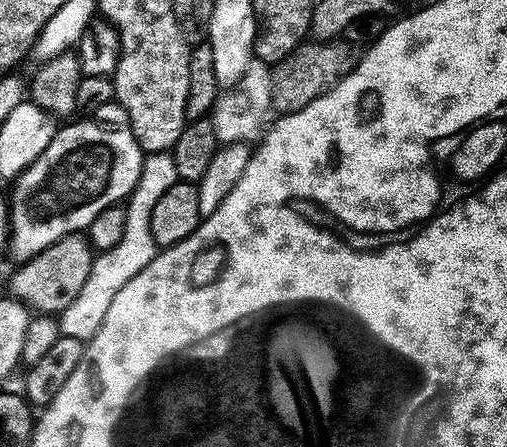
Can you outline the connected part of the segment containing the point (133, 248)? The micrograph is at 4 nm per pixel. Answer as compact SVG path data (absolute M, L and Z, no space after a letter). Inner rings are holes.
M154 152L145 155L138 182L124 208L126 230L122 230L122 239L118 241L118 246L99 253L93 259L90 278L86 278L78 298L74 298L74 302L70 302L70 306L66 306L66 310L59 313L59 329L63 335L85 342L91 340L98 326L102 326L102 318L106 318L106 310L110 310L110 302L114 302L114 294L118 294L118 290L122 290L122 286L126 286L126 282L130 282L134 274L141 272L155 258L158 247L150 230L151 211L154 210L162 194L166 194L166 190L174 186L177 180L175 162L171 154Z

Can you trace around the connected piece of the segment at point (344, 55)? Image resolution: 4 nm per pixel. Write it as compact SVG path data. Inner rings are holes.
M343 38L300 44L285 60L280 60L272 68L272 107L277 113L287 114L310 106L310 102L314 102L314 98L322 98L338 82L342 82L342 78L349 76L356 69L357 59L357 49Z

